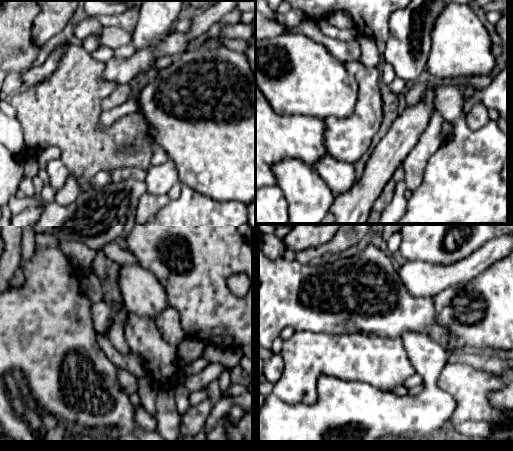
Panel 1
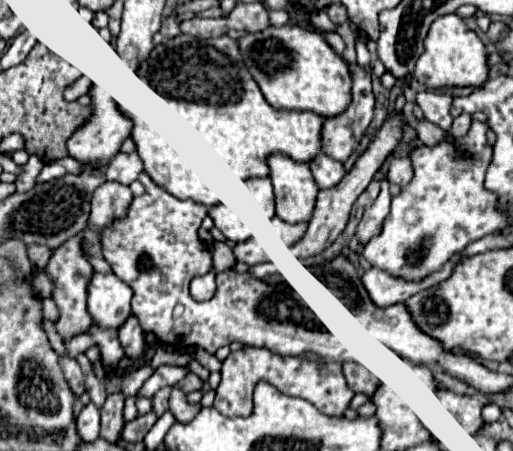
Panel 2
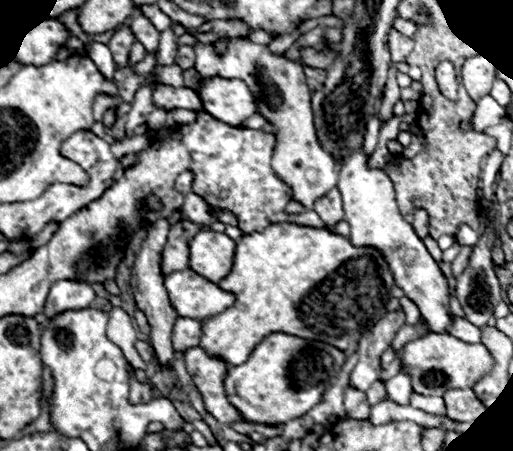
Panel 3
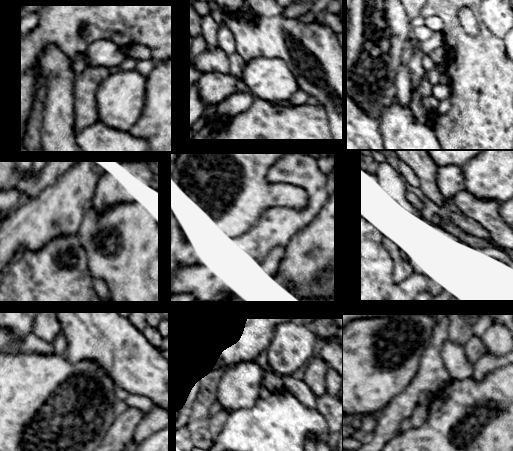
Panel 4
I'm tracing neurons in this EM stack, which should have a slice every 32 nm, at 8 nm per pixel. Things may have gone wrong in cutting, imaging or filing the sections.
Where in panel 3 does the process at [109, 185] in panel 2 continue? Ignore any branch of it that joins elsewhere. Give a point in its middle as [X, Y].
[276, 84]

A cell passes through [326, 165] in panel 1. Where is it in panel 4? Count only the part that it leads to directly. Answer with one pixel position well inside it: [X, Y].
[449, 179]

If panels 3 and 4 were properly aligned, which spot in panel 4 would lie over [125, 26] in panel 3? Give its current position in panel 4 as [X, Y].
[314, 358]

